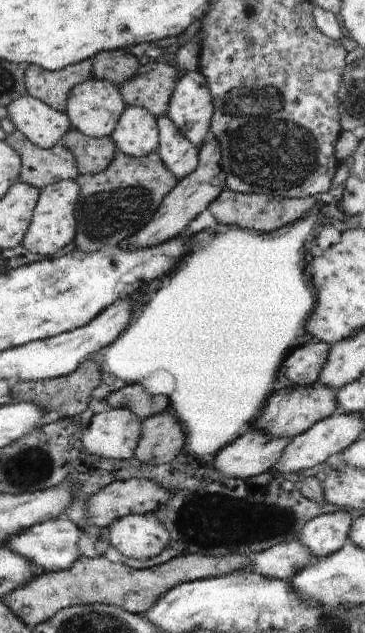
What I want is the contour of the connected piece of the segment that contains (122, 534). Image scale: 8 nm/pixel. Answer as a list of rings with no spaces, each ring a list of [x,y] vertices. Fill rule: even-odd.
[[[153,513],[128,514],[108,526],[110,545],[124,557],[149,560],[170,545],[170,533]]]

